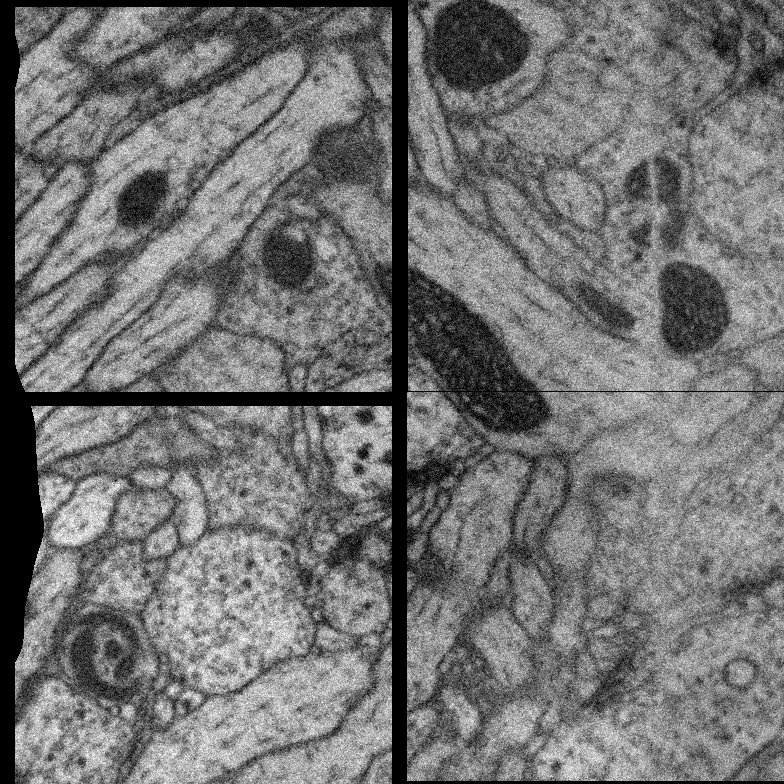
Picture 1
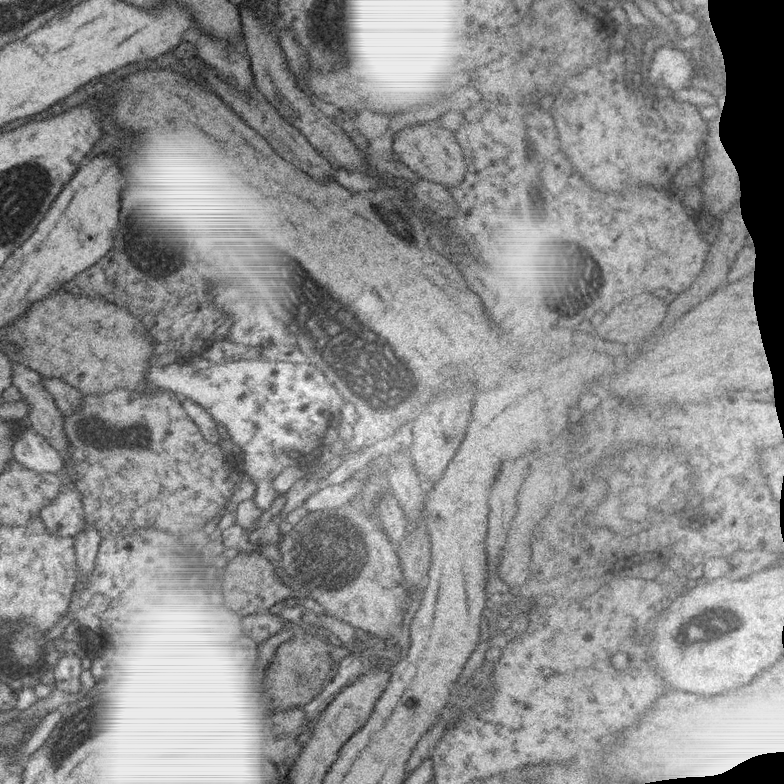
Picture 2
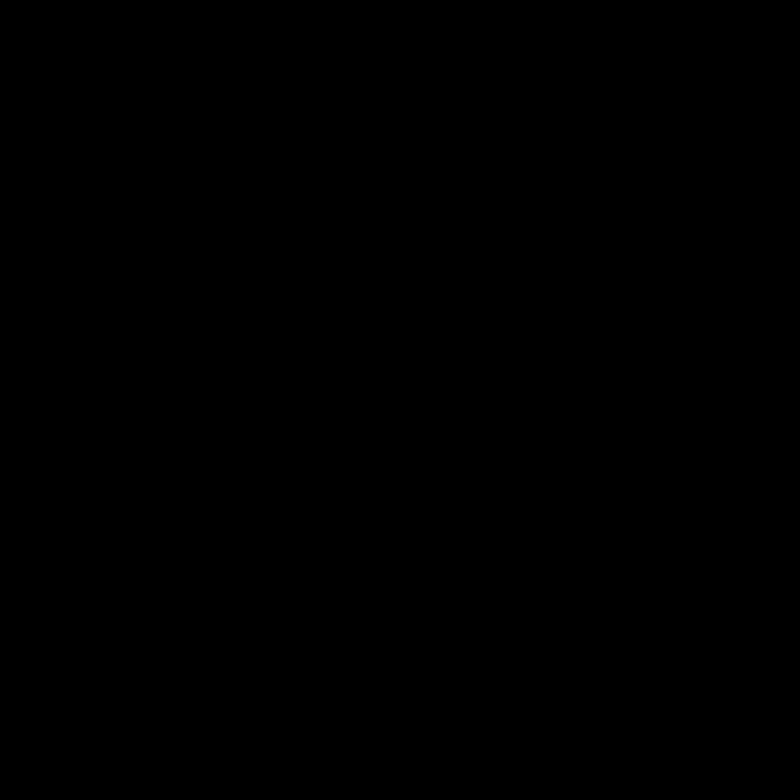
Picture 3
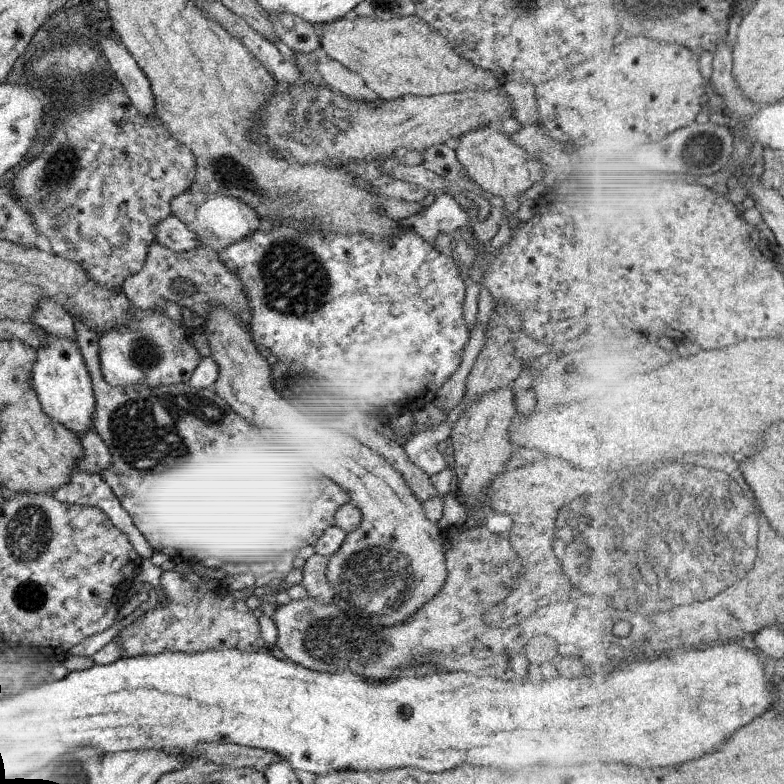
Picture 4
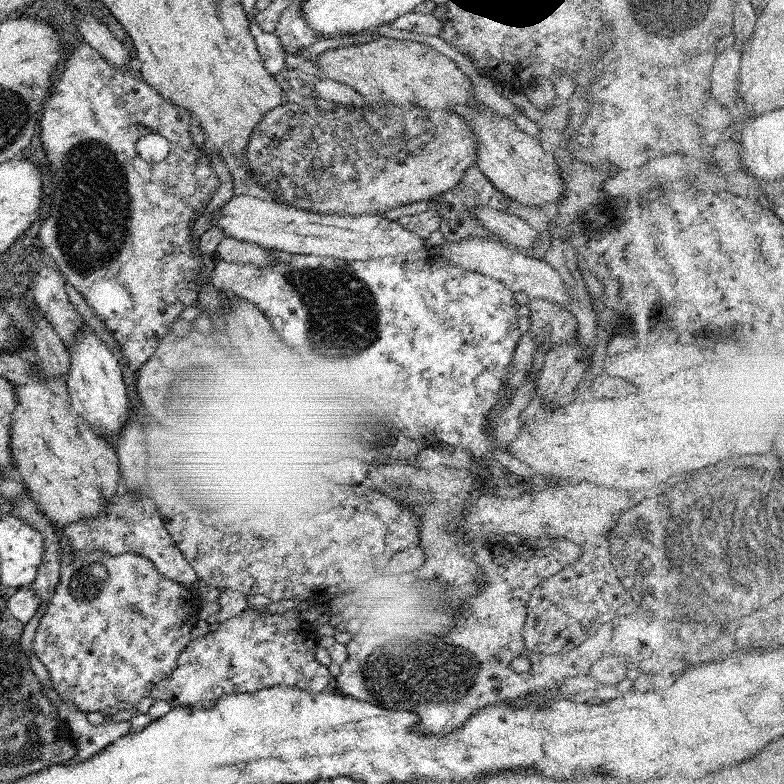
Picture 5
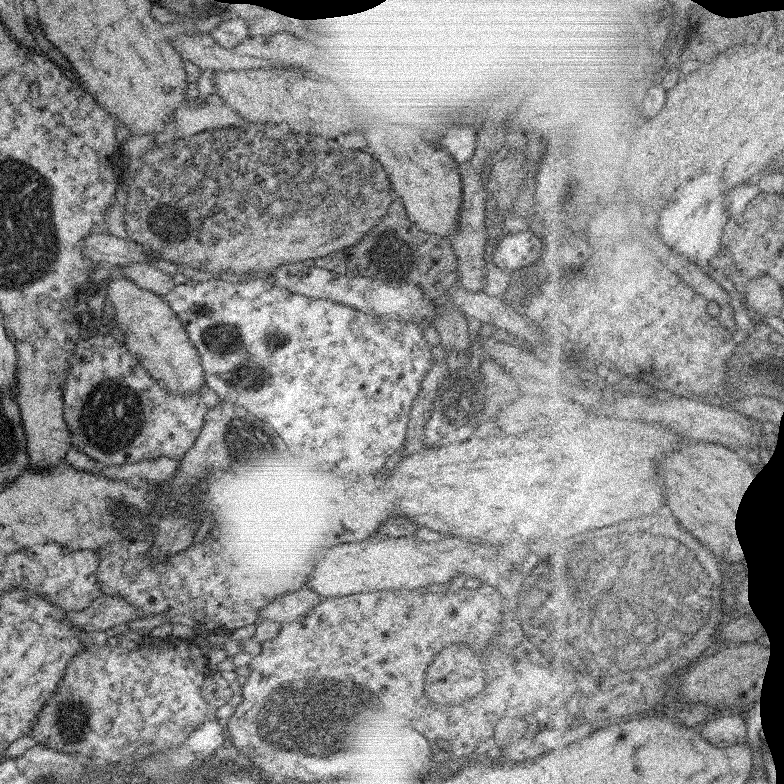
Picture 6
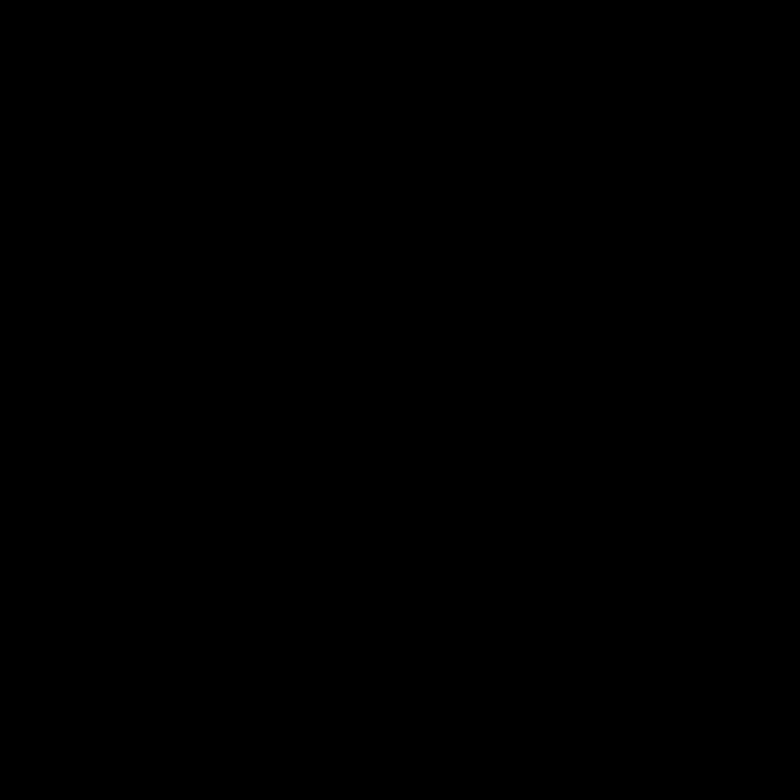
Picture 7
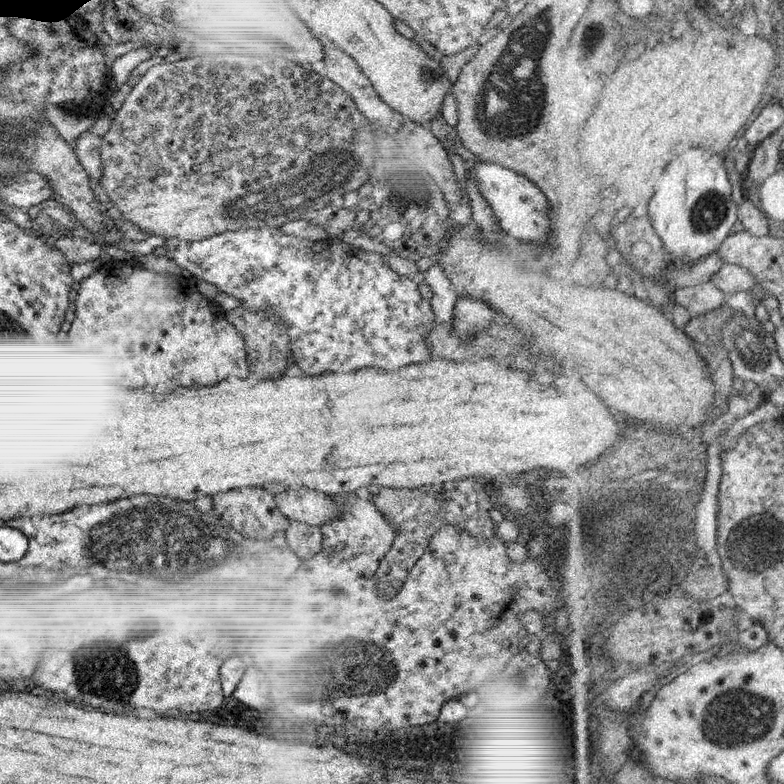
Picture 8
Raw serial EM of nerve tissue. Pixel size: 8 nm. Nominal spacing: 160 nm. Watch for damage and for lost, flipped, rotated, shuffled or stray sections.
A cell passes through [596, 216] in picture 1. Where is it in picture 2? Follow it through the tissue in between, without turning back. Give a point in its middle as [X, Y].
[433, 153]

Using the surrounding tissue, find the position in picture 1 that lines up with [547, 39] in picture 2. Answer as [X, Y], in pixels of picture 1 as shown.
[689, 73]

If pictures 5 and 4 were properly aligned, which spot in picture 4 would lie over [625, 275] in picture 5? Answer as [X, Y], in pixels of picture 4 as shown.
[585, 262]

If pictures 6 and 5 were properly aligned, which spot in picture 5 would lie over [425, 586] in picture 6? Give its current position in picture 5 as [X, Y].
[522, 540]

